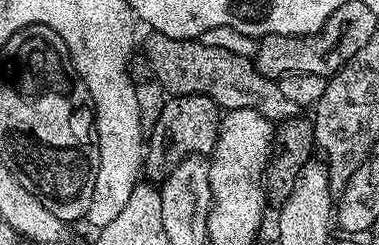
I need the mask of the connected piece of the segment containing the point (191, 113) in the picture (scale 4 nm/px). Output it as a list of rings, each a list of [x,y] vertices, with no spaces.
[[[178,94],[169,97],[162,108],[162,116],[158,116],[155,131],[146,138],[143,177],[149,183],[160,184],[172,173],[181,158],[190,154],[211,155],[220,135],[221,117],[221,107],[205,94]]]

